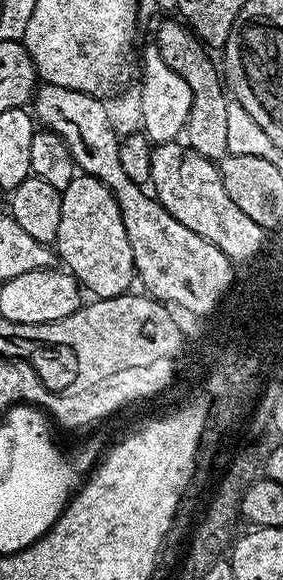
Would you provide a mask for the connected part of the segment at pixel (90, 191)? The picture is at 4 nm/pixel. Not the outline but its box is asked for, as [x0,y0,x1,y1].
[55,174,135,300]

